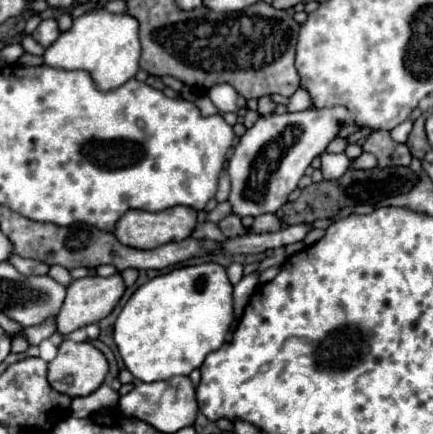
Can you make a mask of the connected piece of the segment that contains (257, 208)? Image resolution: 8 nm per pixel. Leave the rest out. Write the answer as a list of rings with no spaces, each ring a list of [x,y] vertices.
[[[343,107],[307,109],[301,113],[283,113],[259,117],[239,139],[239,145],[227,165],[231,179],[229,203],[237,217],[257,217],[263,213],[277,213],[287,203],[291,191],[297,189],[299,179],[315,157],[337,137]]]

